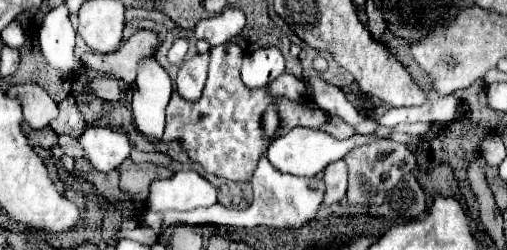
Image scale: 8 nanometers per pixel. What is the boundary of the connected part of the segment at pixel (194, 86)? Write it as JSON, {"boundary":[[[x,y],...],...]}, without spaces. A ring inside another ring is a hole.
{"boundary":[[[196,53],[194,57],[186,59],[178,71],[176,77],[176,89],[178,93],[188,99],[188,101],[198,101],[204,81],[206,81],[206,71],[208,71],[208,57],[210,53]]]}

